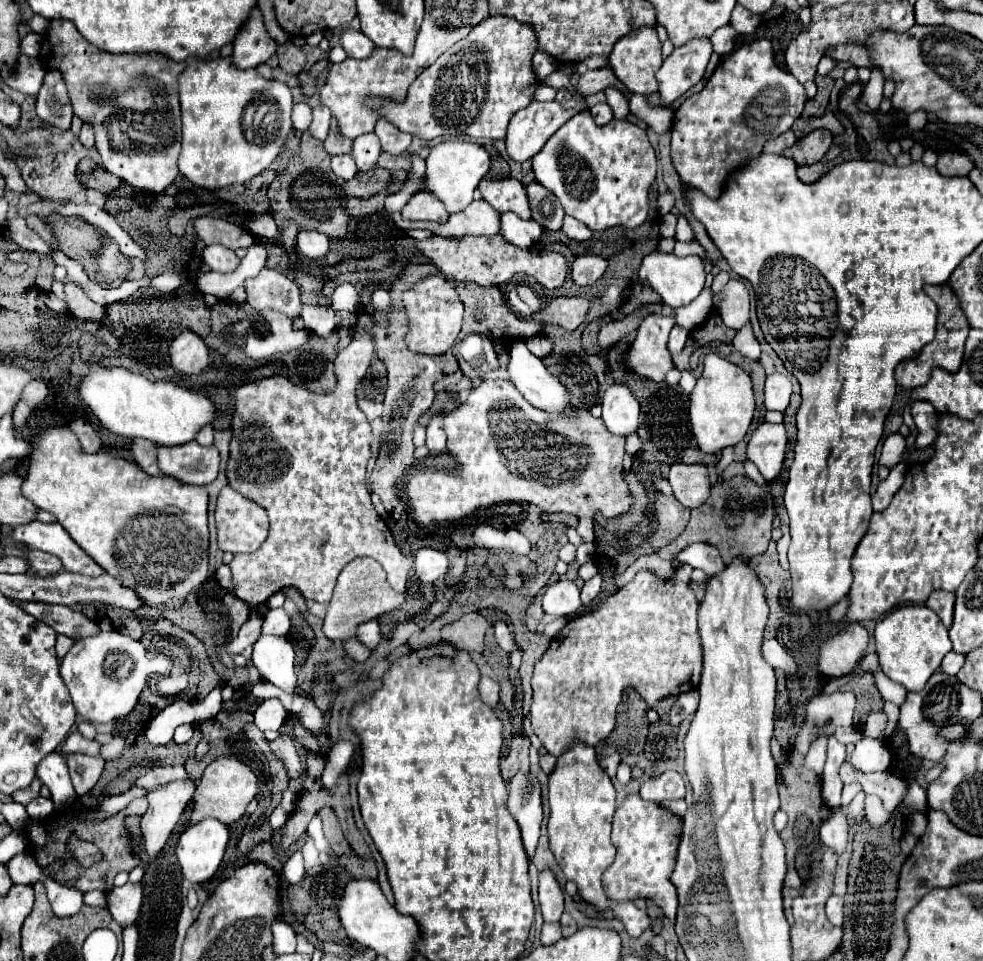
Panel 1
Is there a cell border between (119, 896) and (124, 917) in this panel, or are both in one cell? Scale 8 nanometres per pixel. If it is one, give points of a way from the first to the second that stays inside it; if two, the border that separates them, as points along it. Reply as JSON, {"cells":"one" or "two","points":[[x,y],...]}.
{"cells":"one","points":[[120,906]]}

